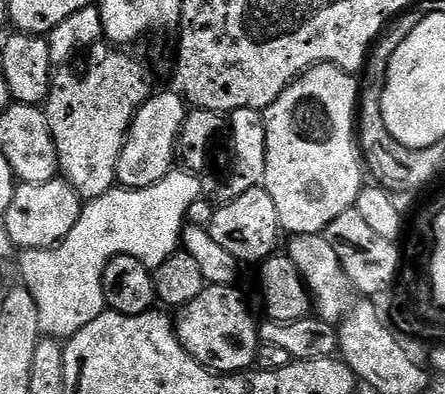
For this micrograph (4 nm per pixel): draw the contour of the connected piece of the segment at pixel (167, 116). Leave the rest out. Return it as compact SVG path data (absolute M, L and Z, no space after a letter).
M153 92L132 121L128 137L124 140L122 155L118 155L116 180L125 189L154 187L167 173L171 173L178 161L178 142L189 106L179 92Z

